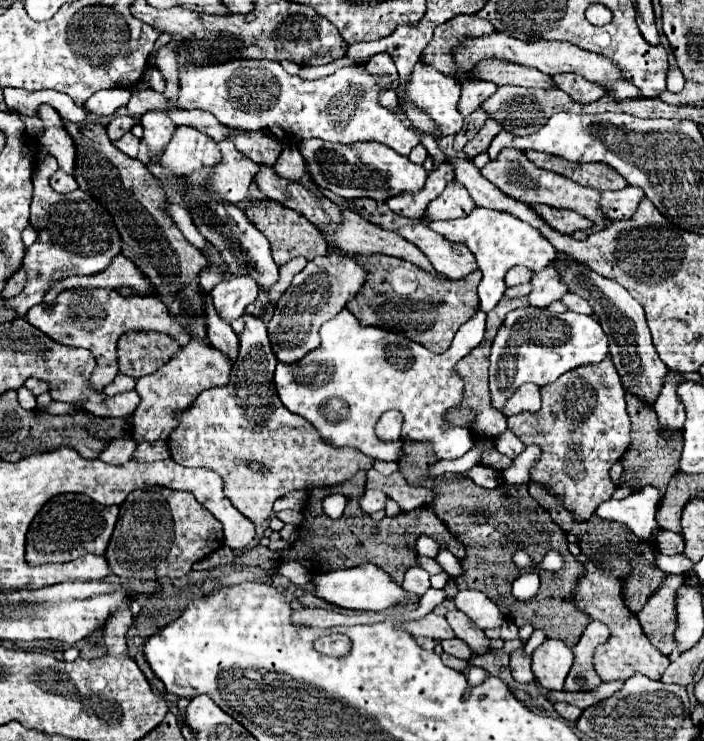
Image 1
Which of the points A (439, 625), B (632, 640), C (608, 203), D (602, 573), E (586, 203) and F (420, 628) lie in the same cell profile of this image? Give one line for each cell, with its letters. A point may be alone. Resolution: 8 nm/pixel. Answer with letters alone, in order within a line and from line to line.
A F
B D
C
E

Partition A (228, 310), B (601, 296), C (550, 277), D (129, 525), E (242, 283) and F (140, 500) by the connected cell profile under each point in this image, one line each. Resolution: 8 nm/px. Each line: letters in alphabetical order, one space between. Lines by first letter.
A E
B
C
D F

